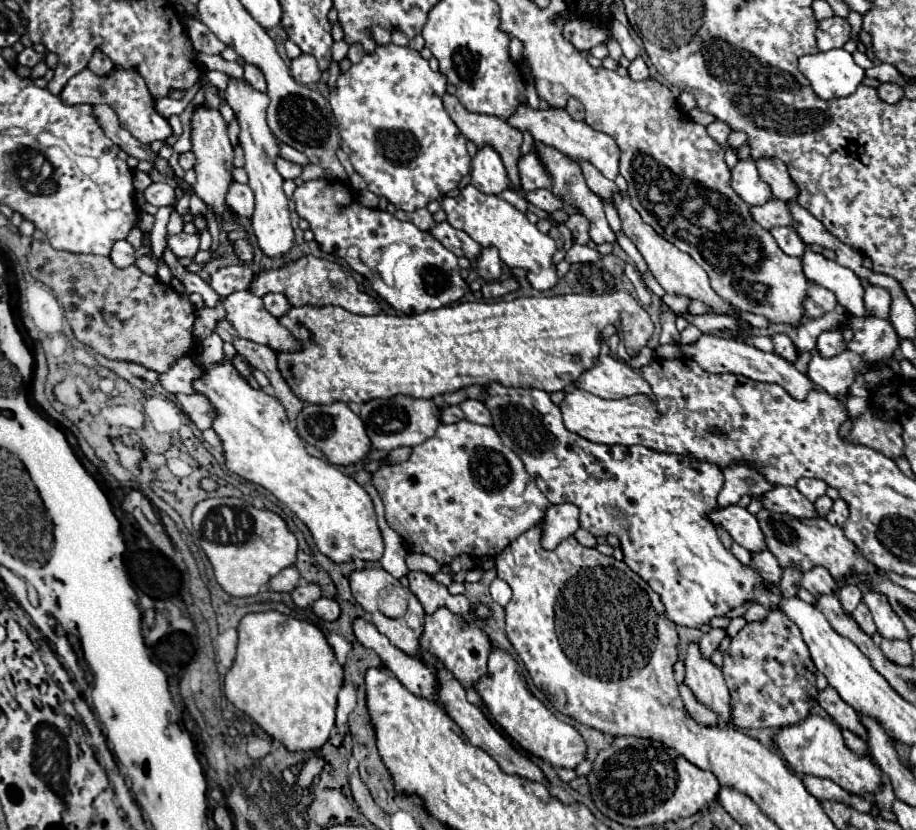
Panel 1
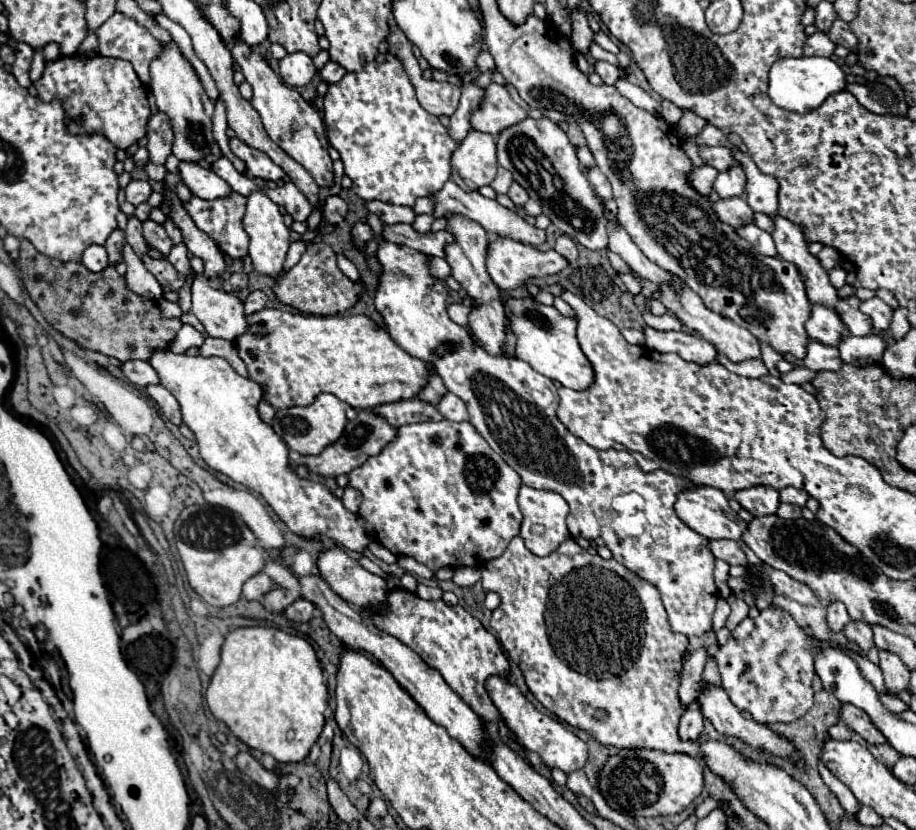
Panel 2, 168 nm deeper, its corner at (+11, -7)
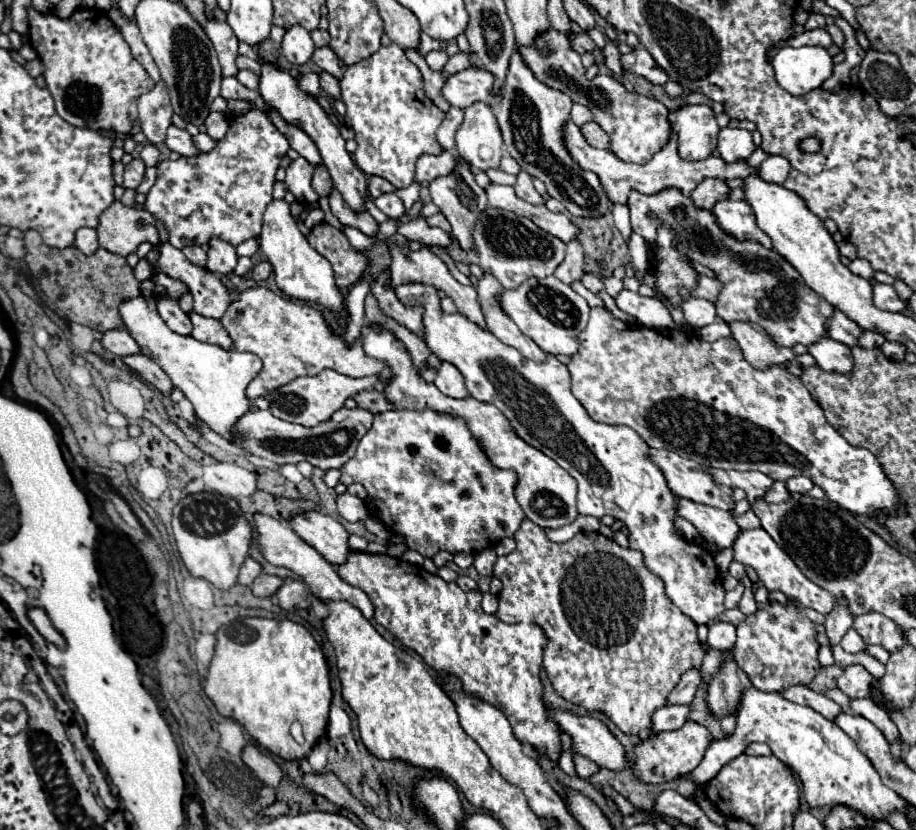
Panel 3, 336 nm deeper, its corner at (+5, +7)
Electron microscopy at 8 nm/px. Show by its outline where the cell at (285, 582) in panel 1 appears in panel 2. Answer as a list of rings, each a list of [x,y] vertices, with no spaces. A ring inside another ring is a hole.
[[[261,572],[261,574],[257,574],[245,582],[243,596],[247,600],[261,600],[269,590],[273,590],[273,580]]]

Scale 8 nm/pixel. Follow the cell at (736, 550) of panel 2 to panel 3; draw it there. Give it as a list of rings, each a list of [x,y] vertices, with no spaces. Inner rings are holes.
[[[675,496],[675,504],[677,504],[677,514],[689,520],[703,536],[705,550],[715,552],[731,548],[733,540],[739,534],[739,526],[729,512],[711,508],[707,504],[695,504],[693,500],[683,500],[681,496]]]

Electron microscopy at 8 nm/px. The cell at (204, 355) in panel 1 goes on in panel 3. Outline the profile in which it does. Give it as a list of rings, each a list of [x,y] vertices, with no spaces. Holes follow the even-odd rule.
[[[167,296],[157,298],[157,308],[159,308],[161,318],[165,320],[165,324],[167,324],[173,332],[185,334],[185,336],[191,334],[191,330],[193,330],[191,320],[189,320],[189,316],[179,308],[179,304],[177,304],[175,300],[171,300],[171,298],[167,298]]]

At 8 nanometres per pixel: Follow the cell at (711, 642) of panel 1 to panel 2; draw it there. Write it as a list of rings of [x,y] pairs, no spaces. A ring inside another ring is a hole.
[[[699,648],[699,650],[691,652],[687,656],[687,660],[683,662],[679,700],[681,700],[681,704],[685,708],[695,700],[695,696],[699,692],[699,682],[701,682],[701,674],[703,674],[705,660],[707,660],[707,650],[705,648]]]

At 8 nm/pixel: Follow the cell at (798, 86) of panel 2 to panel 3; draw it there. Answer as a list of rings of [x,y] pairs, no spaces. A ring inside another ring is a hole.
[[[785,46],[775,54],[771,66],[775,70],[777,84],[793,96],[819,88],[833,72],[831,56],[819,46]]]

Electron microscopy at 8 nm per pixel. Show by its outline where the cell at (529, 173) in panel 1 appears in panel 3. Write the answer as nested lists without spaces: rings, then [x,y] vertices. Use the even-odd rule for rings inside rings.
[[[519,172],[517,174],[517,184],[515,184],[515,192],[519,198],[523,198],[525,202],[529,204],[545,204],[545,200],[541,198],[541,194],[533,188],[533,182],[531,182],[531,176],[527,172]]]

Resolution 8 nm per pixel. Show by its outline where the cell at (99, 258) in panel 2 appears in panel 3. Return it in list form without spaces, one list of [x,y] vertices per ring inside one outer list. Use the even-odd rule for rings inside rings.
[[[79,228],[79,232],[75,232],[75,246],[87,256],[93,254],[99,248],[97,232],[93,228]]]

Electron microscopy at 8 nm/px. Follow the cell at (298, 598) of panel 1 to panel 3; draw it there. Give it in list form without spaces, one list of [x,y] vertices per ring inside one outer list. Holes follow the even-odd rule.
[[[259,574],[259,576],[253,580],[251,592],[253,592],[255,596],[273,596],[281,584],[283,584],[283,580],[281,580],[279,576]]]

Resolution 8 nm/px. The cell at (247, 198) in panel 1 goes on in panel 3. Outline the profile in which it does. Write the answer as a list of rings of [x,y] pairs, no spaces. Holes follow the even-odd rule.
[[[171,124],[171,128],[167,130],[167,136],[165,136],[165,144],[179,152],[181,156],[195,156],[199,154],[199,150],[193,146],[193,140],[191,140],[191,134],[183,128],[177,128],[175,124]]]

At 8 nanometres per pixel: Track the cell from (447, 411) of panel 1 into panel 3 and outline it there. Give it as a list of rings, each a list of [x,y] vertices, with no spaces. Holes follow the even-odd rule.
[[[375,388],[357,392],[353,398],[355,398],[355,402],[357,402],[359,408],[369,410],[369,412],[373,412],[373,414],[375,414],[375,412],[383,412],[383,410],[393,408],[393,406],[387,402],[387,398],[385,398],[381,392],[377,392]]]

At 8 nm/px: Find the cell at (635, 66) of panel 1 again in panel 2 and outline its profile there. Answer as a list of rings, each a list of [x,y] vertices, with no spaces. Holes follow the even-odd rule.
[[[595,62],[595,72],[603,78],[605,84],[615,86],[621,80],[621,68],[613,66],[609,62]]]

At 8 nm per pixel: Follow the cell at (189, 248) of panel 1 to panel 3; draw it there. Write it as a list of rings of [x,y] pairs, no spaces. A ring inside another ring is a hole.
[[[187,246],[183,248],[183,254],[189,258],[189,262],[193,262],[195,266],[207,268],[207,252],[201,246]]]

